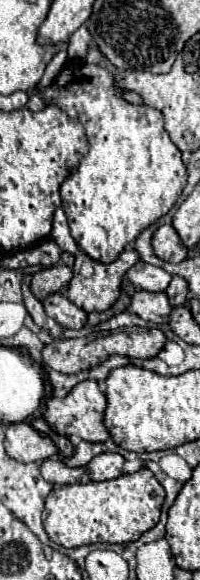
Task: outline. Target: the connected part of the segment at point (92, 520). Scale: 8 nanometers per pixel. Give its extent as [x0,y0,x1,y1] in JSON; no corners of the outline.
[44,467,164,549]

